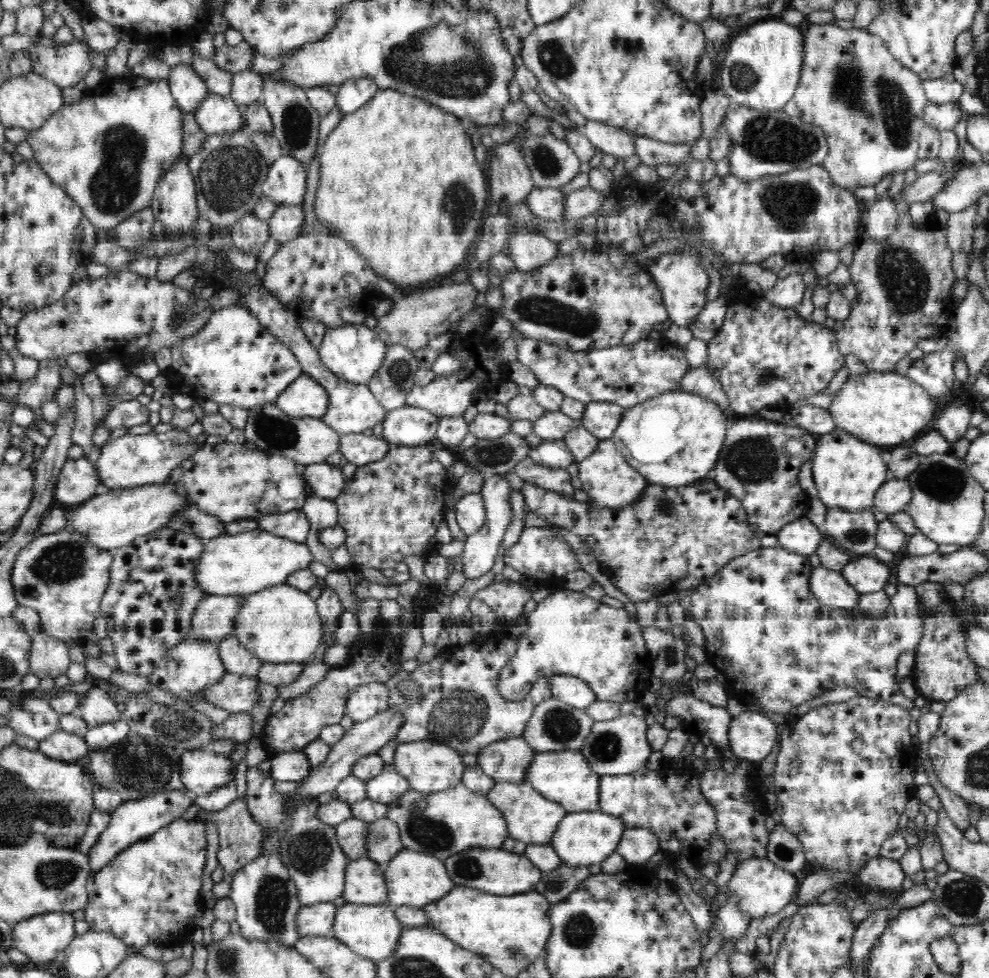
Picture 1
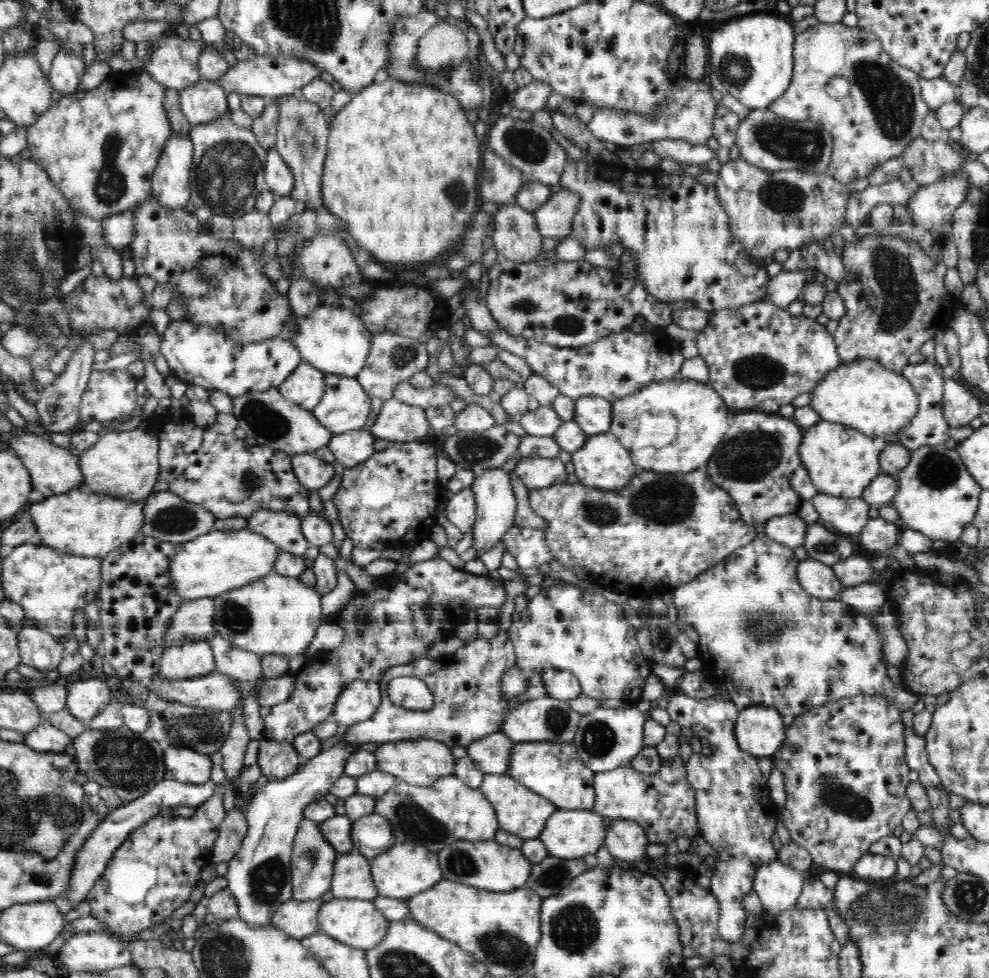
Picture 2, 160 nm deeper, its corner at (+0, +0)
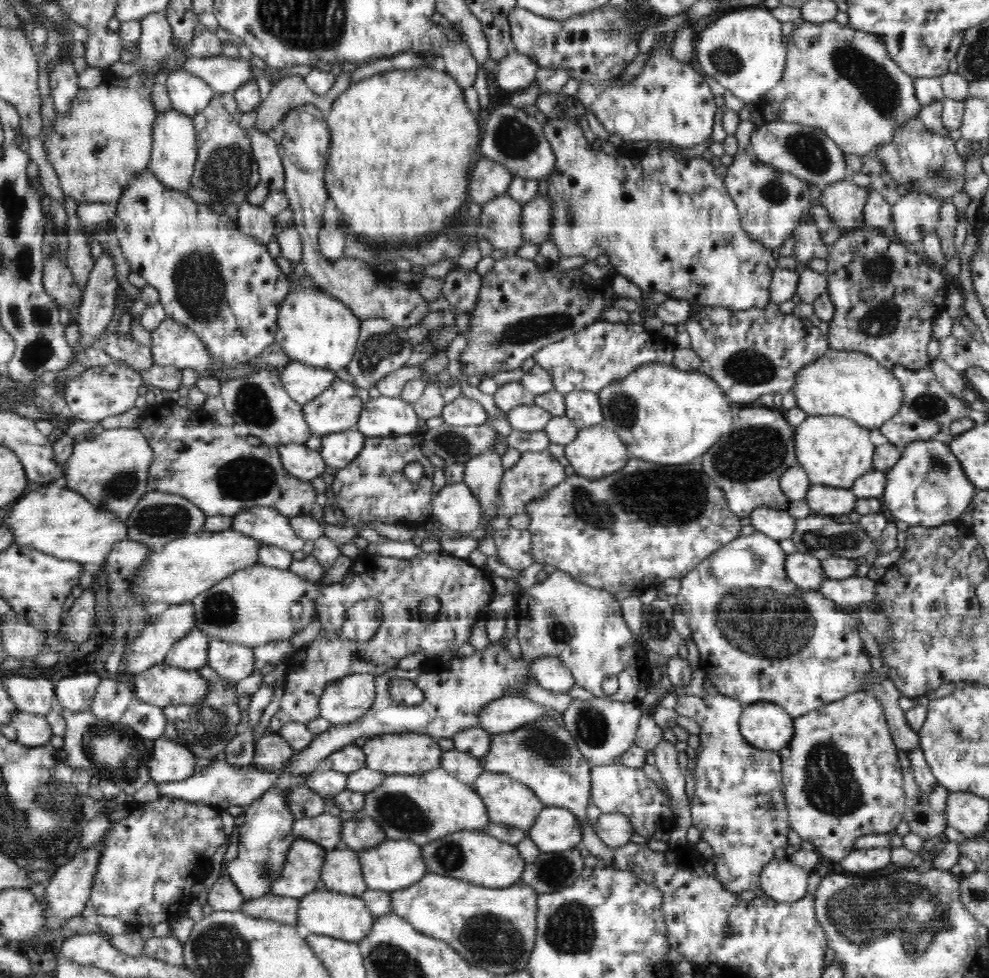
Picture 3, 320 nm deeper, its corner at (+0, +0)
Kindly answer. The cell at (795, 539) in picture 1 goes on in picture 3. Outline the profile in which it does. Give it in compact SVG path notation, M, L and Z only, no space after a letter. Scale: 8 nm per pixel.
M770 507L755 508L749 518L757 532L766 534L778 542L790 539L797 521L787 510L776 510Z

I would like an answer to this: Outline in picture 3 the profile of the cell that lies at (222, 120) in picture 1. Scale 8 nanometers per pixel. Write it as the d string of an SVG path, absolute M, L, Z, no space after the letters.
M184 69L169 74L165 85L173 108L190 117L203 111L208 103L220 96L205 80Z

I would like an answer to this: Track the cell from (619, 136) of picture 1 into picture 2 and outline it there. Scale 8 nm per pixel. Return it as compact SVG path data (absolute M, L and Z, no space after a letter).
M680 76L676 79L676 88L672 88L672 96L668 97L668 108L656 116L656 120L648 120L648 115L636 116L636 111L608 112L608 108L598 109L587 122L588 130L598 139L613 142L620 149L632 147L642 142L655 140L686 140L692 144L705 144L712 138L714 116L716 116L716 99L710 94L708 81L694 81Z

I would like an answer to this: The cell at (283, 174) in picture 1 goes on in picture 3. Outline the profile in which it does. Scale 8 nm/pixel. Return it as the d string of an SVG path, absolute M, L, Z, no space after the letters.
M252 127L251 151L259 177L271 191L284 191L285 170L279 147L272 134L264 133Z

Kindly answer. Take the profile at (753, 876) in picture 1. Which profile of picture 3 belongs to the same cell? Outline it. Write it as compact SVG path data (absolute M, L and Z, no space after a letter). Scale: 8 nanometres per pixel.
M788 858L773 859L760 874L760 889L778 903L793 903L806 897L810 874Z

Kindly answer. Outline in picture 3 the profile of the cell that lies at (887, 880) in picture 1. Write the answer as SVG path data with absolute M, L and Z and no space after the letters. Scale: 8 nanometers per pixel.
M888 848L854 850L839 862L840 868L846 874L884 870L891 862L890 851Z

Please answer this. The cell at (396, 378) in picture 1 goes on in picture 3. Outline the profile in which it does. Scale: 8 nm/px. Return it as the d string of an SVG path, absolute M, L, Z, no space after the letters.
M384 318L361 320L360 336L356 343L356 350L347 370L360 389L369 390L376 387L376 383L387 374L404 367L412 354L414 346L410 344L406 330L399 328Z

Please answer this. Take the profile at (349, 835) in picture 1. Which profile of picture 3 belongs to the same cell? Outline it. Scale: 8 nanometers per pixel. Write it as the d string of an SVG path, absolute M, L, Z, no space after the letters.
M325 812L320 816L296 819L293 832L296 839L303 837L306 840L315 841L322 848L332 850L337 848L343 821L344 816L336 817Z

